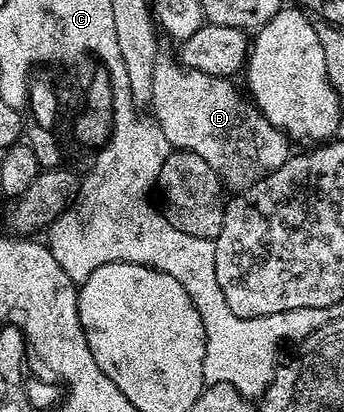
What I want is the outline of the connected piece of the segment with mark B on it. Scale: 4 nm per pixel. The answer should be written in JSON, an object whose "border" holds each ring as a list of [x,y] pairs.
{"border":[[[158,56],[151,113],[160,136],[173,149],[190,149],[213,169],[226,190],[240,191],[283,167],[291,155],[291,141],[233,83],[228,77],[212,77],[198,69],[188,69],[180,60]]]}

